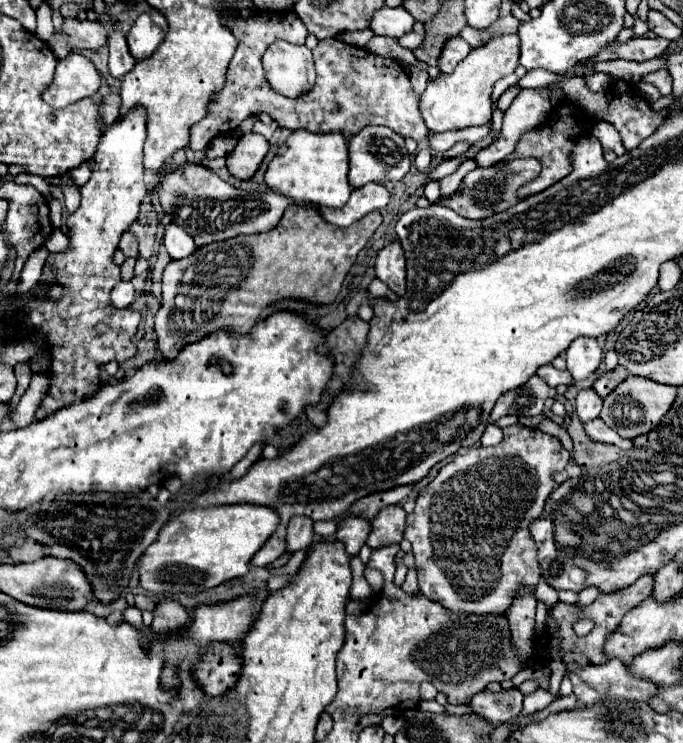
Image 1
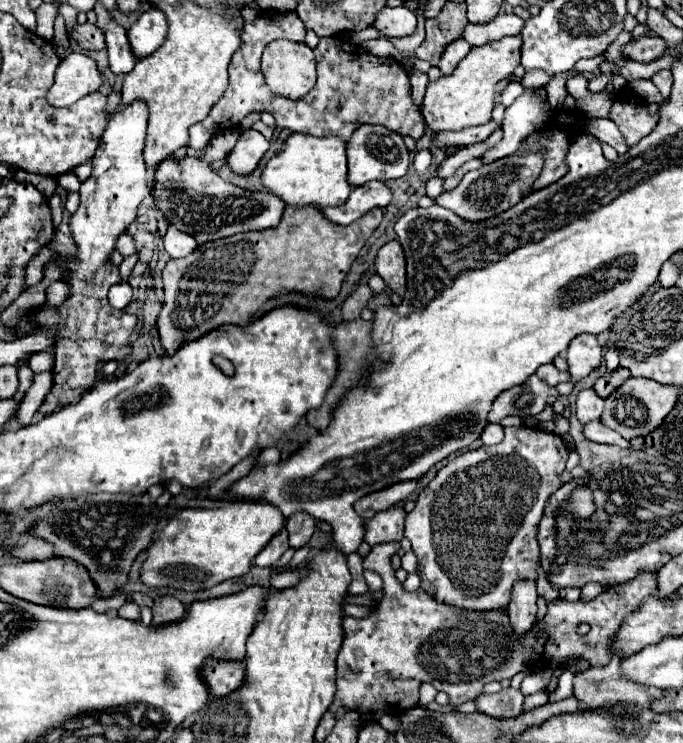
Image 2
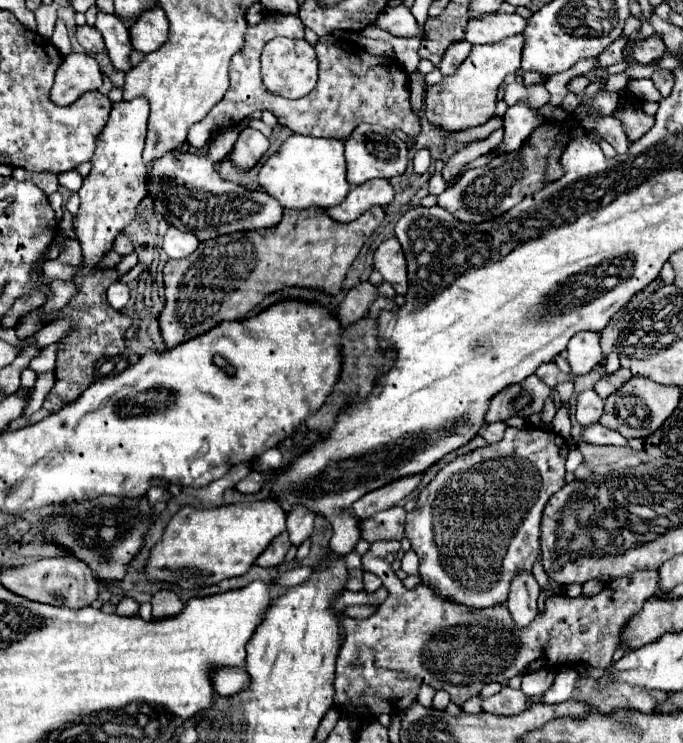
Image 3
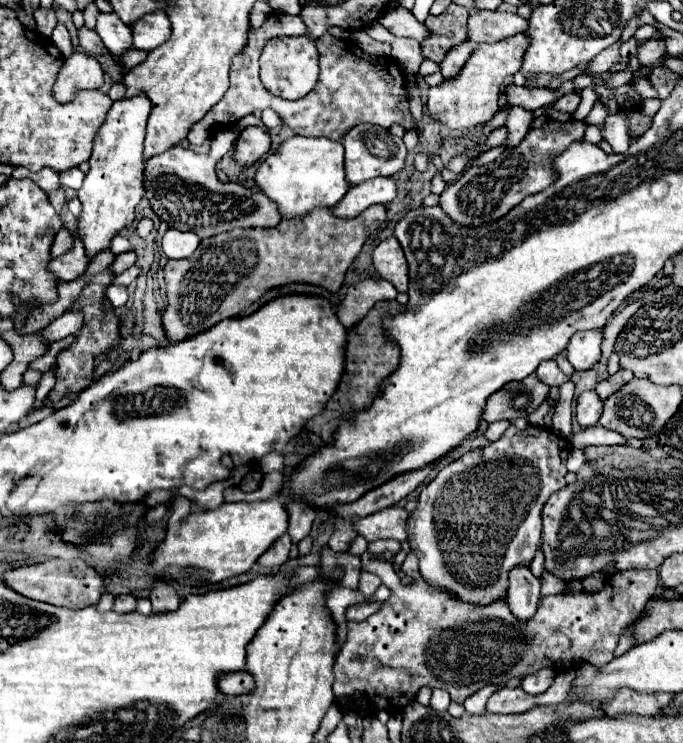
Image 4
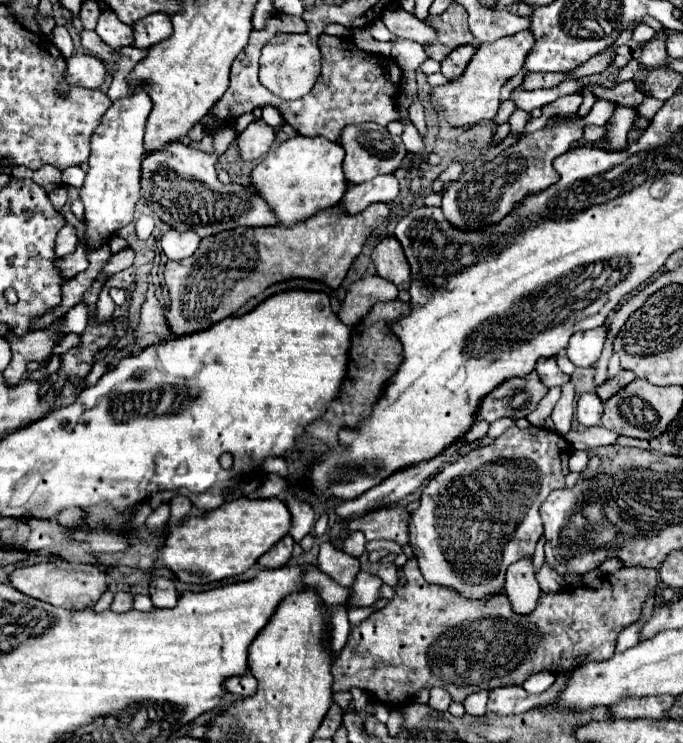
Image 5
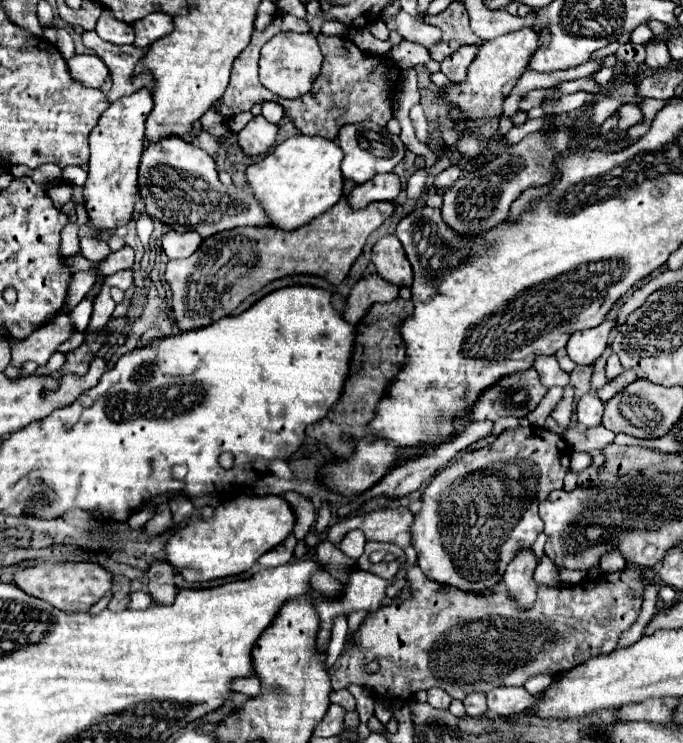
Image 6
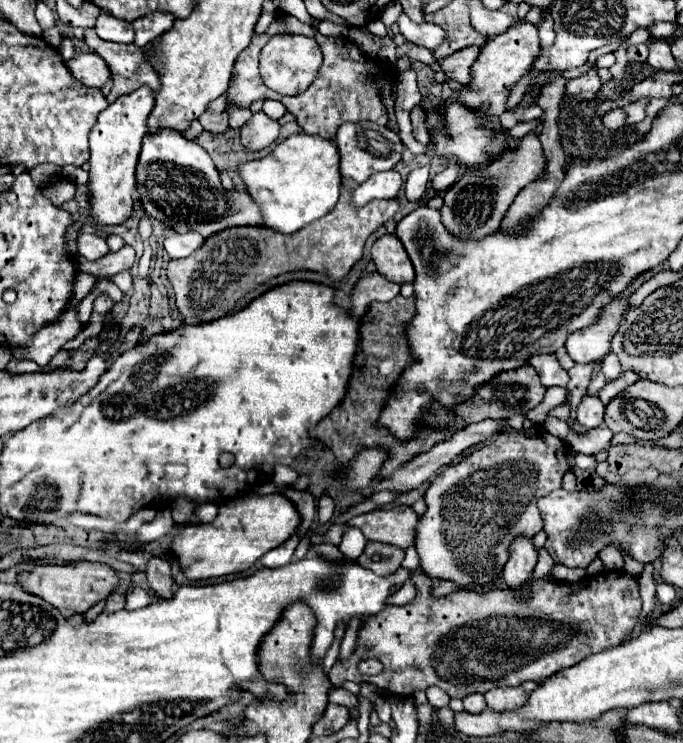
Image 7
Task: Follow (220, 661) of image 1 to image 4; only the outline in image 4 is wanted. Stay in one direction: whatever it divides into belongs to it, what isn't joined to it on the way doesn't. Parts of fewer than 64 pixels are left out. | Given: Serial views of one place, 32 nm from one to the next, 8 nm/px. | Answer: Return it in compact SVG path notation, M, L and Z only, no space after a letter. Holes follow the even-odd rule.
M236 672L236 676L224 676L220 680L220 692L224 694L250 694L254 690L254 678L248 672Z

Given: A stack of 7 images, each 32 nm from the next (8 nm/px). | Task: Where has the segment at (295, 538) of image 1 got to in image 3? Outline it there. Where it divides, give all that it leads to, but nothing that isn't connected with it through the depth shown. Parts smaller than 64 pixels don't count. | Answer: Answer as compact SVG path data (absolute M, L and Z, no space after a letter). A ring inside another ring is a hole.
M294 506L288 514L288 534L294 546L300 546L310 534L314 526L314 514L304 506Z

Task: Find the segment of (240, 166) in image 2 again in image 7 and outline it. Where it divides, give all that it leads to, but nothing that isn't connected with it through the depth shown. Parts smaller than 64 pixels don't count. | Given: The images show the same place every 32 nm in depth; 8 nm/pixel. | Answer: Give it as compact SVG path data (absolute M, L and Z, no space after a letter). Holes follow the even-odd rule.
M262 110L254 112L252 118L242 126L240 138L242 144L250 150L262 150L266 146L270 146L280 134L280 124L278 120L266 116Z

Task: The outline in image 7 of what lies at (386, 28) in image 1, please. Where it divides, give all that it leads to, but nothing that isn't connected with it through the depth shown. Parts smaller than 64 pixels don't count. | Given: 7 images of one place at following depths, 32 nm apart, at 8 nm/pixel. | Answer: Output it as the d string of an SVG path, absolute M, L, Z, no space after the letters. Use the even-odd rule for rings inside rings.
M402 14L398 18L398 26L400 26L400 32L402 36L408 40L408 42L414 42L414 44L420 44L428 50L436 50L444 40L446 40L446 32L438 26L438 24L414 24L406 14Z

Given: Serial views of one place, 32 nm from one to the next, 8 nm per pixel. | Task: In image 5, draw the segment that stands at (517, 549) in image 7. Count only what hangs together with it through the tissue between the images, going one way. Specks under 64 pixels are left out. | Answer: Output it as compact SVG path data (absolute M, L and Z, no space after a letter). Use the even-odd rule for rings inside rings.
M520 558L514 562L506 572L506 594L518 614L528 614L536 606L540 596L540 586L534 578L534 564L532 558Z

